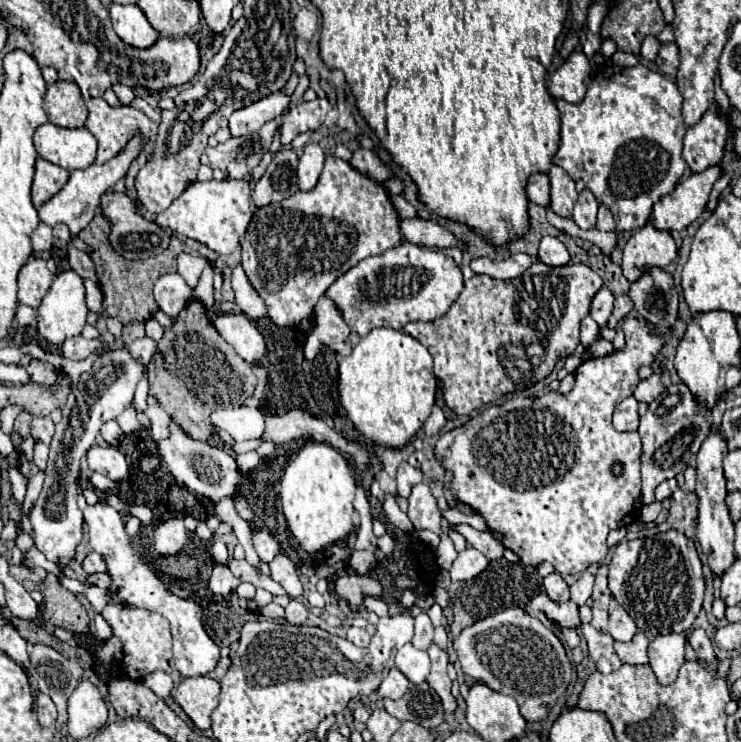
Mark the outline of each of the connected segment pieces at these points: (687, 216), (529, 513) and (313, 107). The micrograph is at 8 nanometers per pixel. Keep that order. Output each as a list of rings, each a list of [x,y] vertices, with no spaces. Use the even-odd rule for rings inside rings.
[[[710,167],[710,171],[694,173],[692,177],[680,181],[670,195],[664,195],[658,203],[654,203],[650,225],[660,231],[686,229],[706,209],[712,185],[720,175],[720,167]]]
[[[626,317],[624,319],[624,333],[626,333],[626,345],[622,349],[616,349],[614,353],[606,355],[606,357],[596,357],[596,359],[588,359],[584,361],[578,371],[576,371],[576,385],[570,393],[562,395],[558,391],[550,391],[542,397],[522,397],[522,395],[514,395],[510,397],[506,403],[496,407],[496,417],[494,417],[494,407],[488,407],[484,411],[480,411],[478,415],[474,415],[466,425],[452,429],[450,433],[444,433],[438,443],[436,443],[436,457],[442,457],[442,465],[444,469],[452,471],[454,481],[452,481],[452,491],[456,491],[458,499],[466,505],[470,505],[472,509],[476,509],[488,523],[488,527],[492,529],[492,533],[498,533],[498,539],[502,541],[504,547],[512,549],[520,561],[524,565],[530,567],[538,567],[544,561],[552,563],[556,567],[556,571],[560,575],[580,575],[584,573],[590,565],[600,565],[604,561],[604,557],[608,555],[608,545],[606,545],[606,537],[612,529],[620,529],[620,527],[628,527],[630,523],[634,523],[640,517],[640,509],[642,509],[642,499],[640,499],[640,455],[642,455],[642,437],[637,431],[618,432],[612,427],[612,413],[614,407],[624,401],[626,397],[632,395],[632,391],[636,389],[636,385],[640,383],[638,377],[638,369],[644,365],[656,365],[658,361],[658,353],[660,349],[672,339],[672,329],[664,331],[664,333],[656,333],[654,327],[646,321],[646,319],[636,319],[636,317]],[[614,461],[622,461],[626,465],[626,473],[620,477],[614,477],[610,473],[610,465]]]
[[[308,89],[304,93],[304,101],[308,103],[300,103],[294,109],[288,111],[288,115],[282,121],[282,145],[288,147],[290,141],[304,131],[316,131],[322,123],[324,123],[324,113],[328,113],[332,109],[332,103],[326,97],[317,97],[312,89]]]

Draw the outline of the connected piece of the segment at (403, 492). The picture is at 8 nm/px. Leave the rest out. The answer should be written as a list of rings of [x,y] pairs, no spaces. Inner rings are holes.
[[[406,461],[398,467],[398,475],[396,475],[396,495],[408,499],[410,497],[410,491],[414,485],[422,483],[424,481],[424,473],[422,469],[416,469],[416,467],[410,467]]]

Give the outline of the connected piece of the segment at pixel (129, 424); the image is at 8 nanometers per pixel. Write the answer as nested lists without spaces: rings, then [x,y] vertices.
[[[126,407],[126,413],[120,413],[118,415],[118,425],[122,427],[124,433],[132,433],[132,431],[138,431],[140,429],[140,423],[136,419],[134,407]]]

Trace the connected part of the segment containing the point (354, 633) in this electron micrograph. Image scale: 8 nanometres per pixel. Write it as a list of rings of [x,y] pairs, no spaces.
[[[350,627],[348,629],[348,641],[352,641],[356,647],[368,647],[370,645],[370,635],[366,633],[366,629]]]

